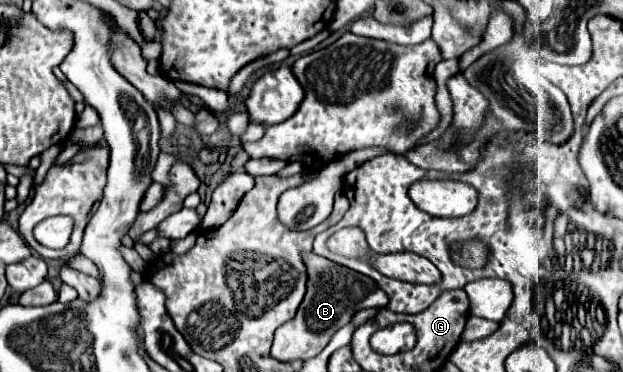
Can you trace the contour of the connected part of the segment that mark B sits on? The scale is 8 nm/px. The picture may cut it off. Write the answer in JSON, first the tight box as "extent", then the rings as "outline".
{"extent":[271,252,389,354],"outline":[[[313,252],[305,254],[305,264],[309,270],[307,294],[295,318],[277,328],[271,354],[319,354],[333,334],[351,322],[355,312],[365,308],[383,308],[389,304],[389,298],[381,292],[381,288],[377,288],[377,282],[359,272],[325,260]]]}

